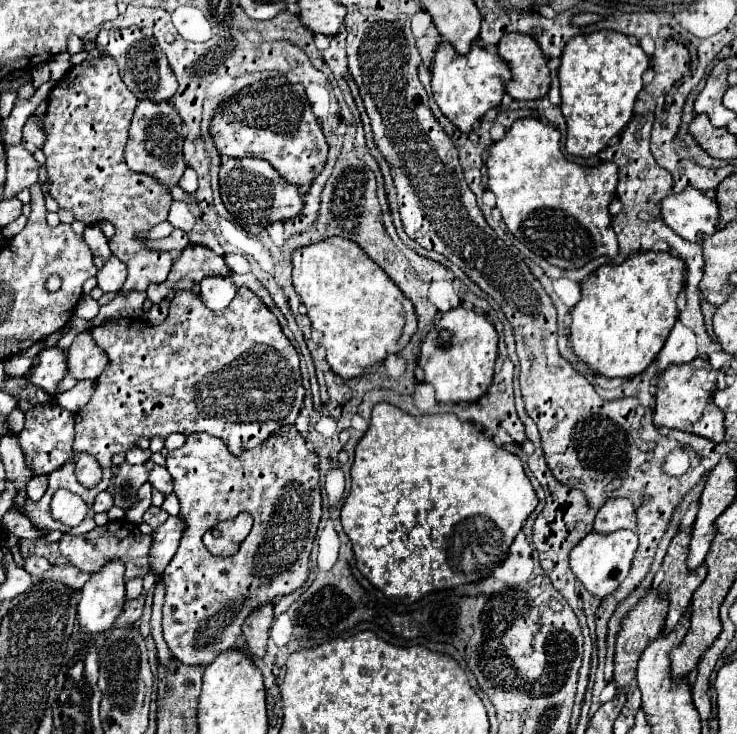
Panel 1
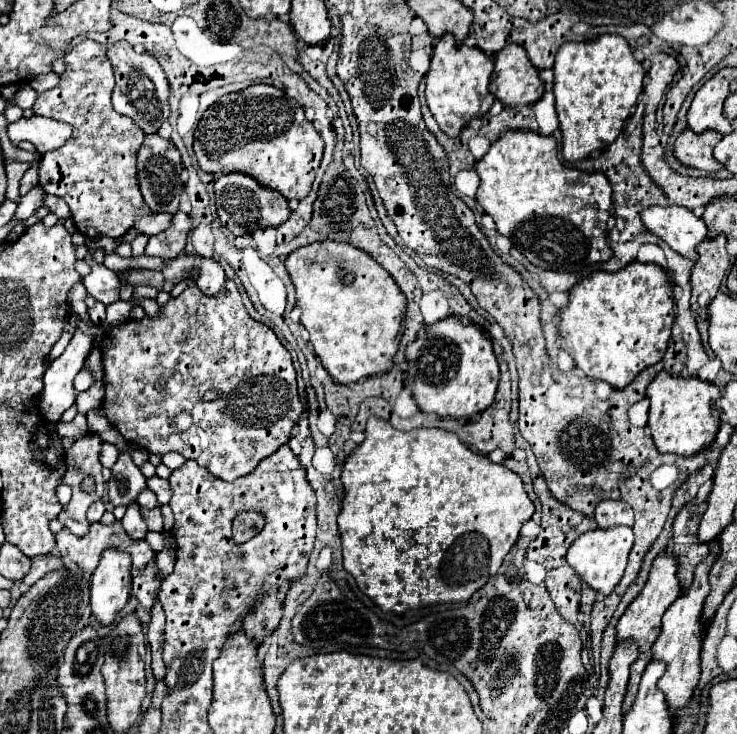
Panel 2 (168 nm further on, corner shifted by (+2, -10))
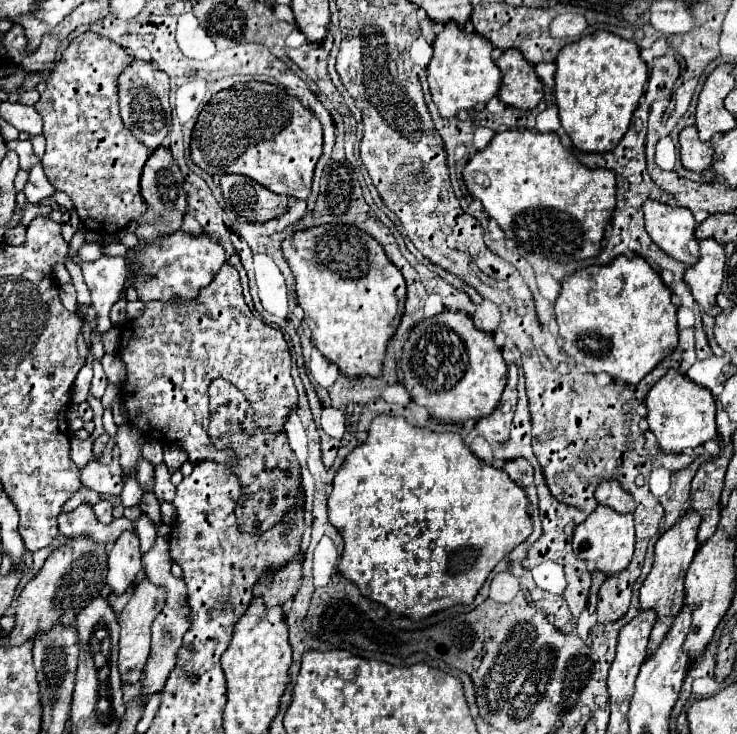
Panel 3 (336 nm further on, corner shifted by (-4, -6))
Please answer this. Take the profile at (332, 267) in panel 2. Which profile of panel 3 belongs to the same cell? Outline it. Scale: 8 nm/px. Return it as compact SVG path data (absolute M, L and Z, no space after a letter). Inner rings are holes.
M322 224L298 230L282 244L282 254L294 274L298 304L312 332L312 344L346 376L380 376L386 344L394 336L406 300L406 284L400 270L388 260L384 248L364 230L350 224Z

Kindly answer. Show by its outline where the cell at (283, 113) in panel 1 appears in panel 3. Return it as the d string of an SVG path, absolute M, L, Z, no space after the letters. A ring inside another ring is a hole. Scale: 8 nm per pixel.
M246 82L220 90L200 112L190 142L190 158L196 166L212 176L244 174L266 186L274 194L306 200L310 196L312 172L322 156L322 126L318 118L304 108L296 98L290 98L284 88L266 82Z

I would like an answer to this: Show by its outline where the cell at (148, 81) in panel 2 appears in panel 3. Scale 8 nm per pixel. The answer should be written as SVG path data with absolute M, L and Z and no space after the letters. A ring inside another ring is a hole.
M134 60L128 70L120 76L120 116L122 122L130 128L130 132L150 150L162 146L168 126L170 126L170 104L168 104L168 76L162 70L156 70L152 64L146 64L142 60Z

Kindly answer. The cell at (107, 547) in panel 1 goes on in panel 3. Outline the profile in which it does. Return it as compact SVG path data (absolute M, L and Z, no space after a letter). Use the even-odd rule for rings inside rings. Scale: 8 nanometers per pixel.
M78 506L72 512L62 512L58 516L58 528L60 534L66 538L76 538L76 536L88 536L96 542L110 542L116 540L122 532L134 530L134 524L128 518L118 518L112 524L104 526L92 506Z

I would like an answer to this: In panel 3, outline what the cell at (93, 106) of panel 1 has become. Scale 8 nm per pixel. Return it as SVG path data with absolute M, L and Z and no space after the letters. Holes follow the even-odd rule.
M86 32L70 42L46 80L46 90L34 104L44 122L46 152L42 168L50 184L66 192L82 220L96 234L116 234L144 214L140 176L150 152L132 138L118 114L118 76L132 56L108 38Z

